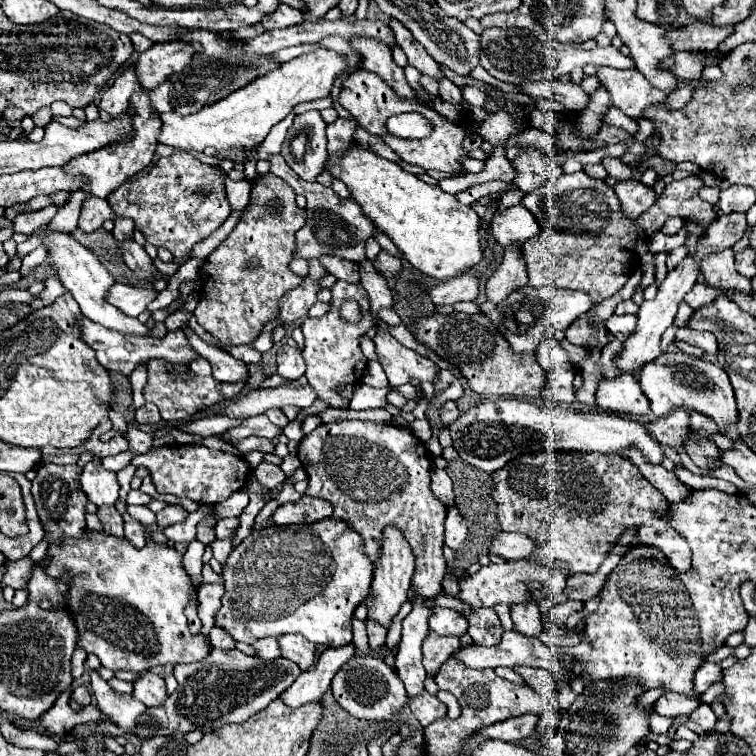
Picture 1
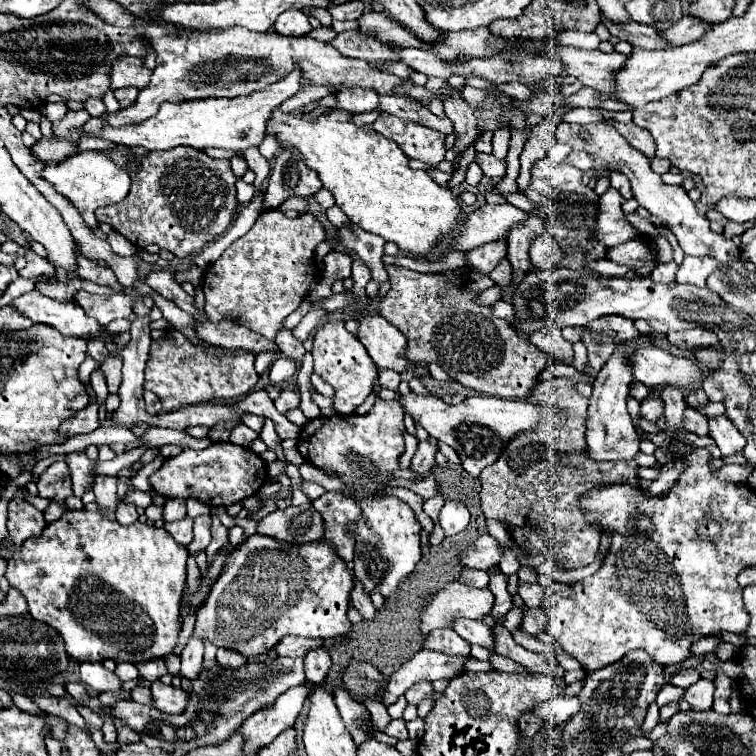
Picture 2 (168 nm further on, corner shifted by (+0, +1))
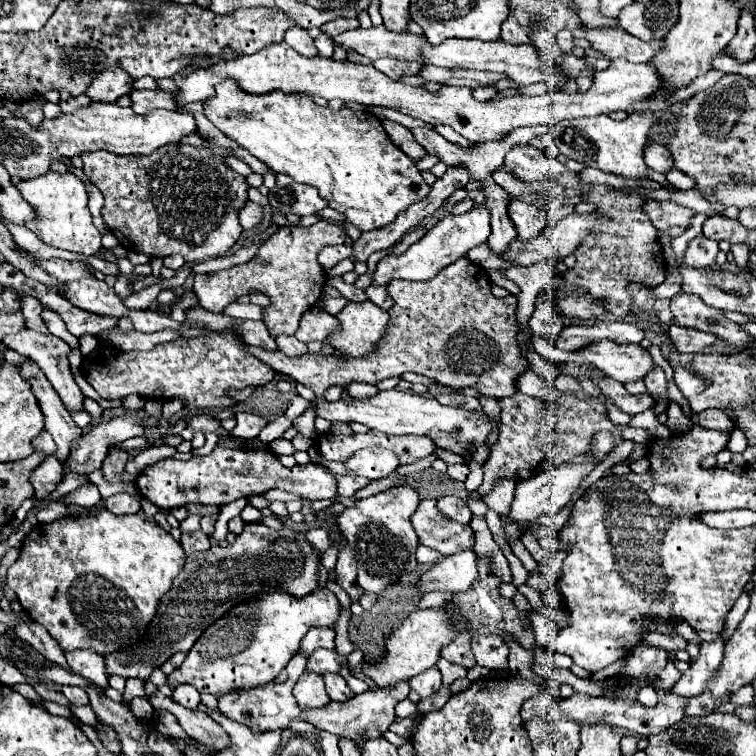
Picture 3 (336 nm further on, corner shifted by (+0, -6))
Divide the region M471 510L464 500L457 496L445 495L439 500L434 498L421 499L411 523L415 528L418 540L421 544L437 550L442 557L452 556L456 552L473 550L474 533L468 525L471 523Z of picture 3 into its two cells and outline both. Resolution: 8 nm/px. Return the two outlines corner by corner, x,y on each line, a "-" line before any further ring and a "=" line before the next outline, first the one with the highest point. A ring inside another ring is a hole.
445,495
437,500
438,512
452,522
468,525
471,523
471,510
464,500
457,496
=
434,498
421,499
411,523
421,544
437,550
442,557
456,552
473,550
474,533
469,525
452,522
445,518
436,507

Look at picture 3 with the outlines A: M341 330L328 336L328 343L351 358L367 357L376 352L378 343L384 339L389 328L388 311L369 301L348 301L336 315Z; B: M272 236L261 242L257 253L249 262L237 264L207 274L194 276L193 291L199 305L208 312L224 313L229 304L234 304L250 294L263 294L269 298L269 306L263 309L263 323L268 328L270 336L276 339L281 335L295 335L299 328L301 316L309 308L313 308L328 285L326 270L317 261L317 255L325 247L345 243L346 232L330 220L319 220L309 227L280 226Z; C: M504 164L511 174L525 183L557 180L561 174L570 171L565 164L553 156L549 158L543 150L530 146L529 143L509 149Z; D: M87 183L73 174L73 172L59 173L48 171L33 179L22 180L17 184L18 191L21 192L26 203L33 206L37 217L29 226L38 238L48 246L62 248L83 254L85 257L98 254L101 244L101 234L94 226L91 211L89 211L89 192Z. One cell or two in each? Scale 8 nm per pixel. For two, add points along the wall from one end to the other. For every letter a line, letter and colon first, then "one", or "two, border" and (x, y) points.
A: one
B: one
C: one
D: one

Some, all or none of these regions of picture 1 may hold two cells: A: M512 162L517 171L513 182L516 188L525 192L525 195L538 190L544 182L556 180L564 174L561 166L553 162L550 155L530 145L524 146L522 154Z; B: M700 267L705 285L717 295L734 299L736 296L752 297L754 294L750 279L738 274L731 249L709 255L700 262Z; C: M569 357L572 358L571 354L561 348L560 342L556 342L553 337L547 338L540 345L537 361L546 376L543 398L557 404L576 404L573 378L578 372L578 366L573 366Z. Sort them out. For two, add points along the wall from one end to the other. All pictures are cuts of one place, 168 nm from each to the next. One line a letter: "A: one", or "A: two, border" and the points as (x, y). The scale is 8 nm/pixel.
A: one
B: one
C: one

